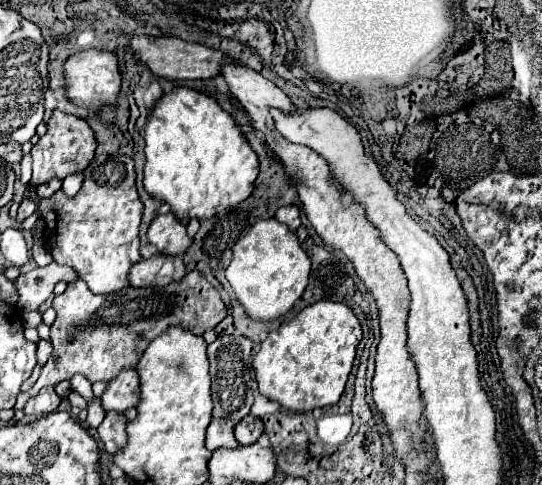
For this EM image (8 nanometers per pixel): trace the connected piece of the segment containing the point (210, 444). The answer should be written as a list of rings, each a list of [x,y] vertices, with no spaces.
[[[229,416],[213,418],[211,424],[207,426],[207,434],[205,434],[207,448],[209,450],[215,450],[219,446],[227,446],[227,448],[239,446],[235,442],[235,436],[233,436],[233,426],[235,426],[235,420],[231,420]]]

